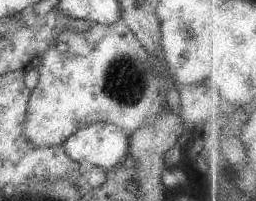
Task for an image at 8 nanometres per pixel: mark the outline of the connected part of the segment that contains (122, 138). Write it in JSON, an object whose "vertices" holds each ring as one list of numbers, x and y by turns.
{"vertices":[[92,123,79,128,62,144,78,164,91,163,105,172,118,168,129,157,129,135,108,123]]}

